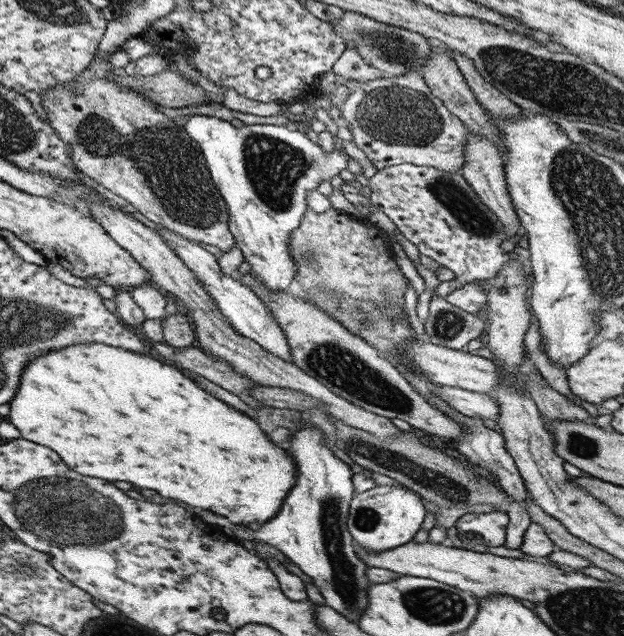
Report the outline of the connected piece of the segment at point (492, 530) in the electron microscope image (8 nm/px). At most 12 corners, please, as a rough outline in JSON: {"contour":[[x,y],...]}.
{"contour":[[505,511],[467,513],[456,522],[465,541],[504,546]]}

